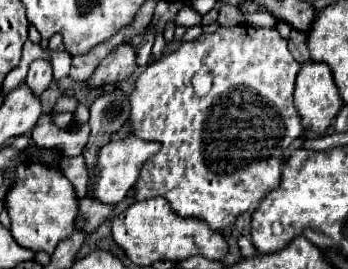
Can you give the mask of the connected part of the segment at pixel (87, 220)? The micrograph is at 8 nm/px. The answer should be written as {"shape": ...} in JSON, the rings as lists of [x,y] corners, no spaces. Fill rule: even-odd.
{"shape":[[[81,198],[79,200],[79,214],[77,214],[77,220],[75,220],[75,228],[85,232],[85,234],[91,234],[109,216],[109,212],[113,208],[115,206],[105,206],[105,204],[97,204],[95,200]]]}

